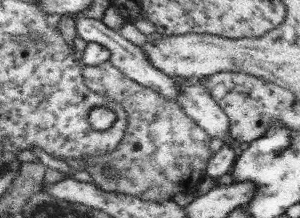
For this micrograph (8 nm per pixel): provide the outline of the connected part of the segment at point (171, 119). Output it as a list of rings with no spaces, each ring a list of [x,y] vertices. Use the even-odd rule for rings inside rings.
[[[111,61],[99,64],[98,66],[83,66],[83,77],[88,88],[94,93],[102,94],[104,97],[118,100],[127,109],[129,115],[129,125],[127,126],[127,135],[123,142],[118,145],[114,151],[107,152],[106,155],[96,155],[82,158],[86,163],[86,171],[93,178],[93,182],[99,185],[101,189],[108,192],[121,192],[127,195],[140,197],[146,201],[164,201],[170,200],[172,196],[180,192],[190,192],[197,188],[198,184],[208,175],[207,168],[209,160],[213,157],[212,137],[202,128],[188,113],[184,107],[175,100],[170,100],[152,88],[144,87],[142,84],[134,81],[132,77],[124,74]],[[106,168],[111,168],[117,172],[115,177],[108,177],[104,173]]]

